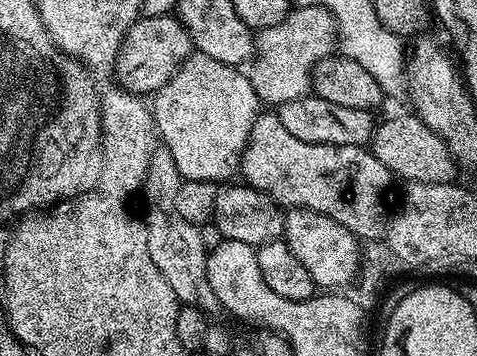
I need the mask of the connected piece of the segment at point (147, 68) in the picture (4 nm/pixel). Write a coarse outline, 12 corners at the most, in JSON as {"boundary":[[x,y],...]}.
{"boundary":[[139,17],[113,73],[152,96],[194,50],[177,17]]}

